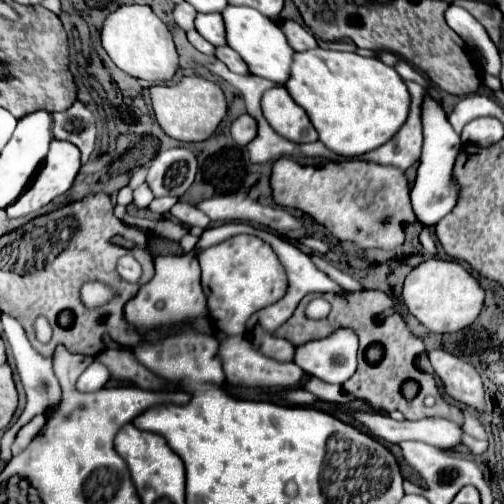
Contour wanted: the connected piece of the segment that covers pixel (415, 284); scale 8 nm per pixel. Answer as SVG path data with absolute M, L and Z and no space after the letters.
M430 258L416 266L404 280L402 296L410 314L414 314L430 332L458 332L470 326L484 306L484 290L478 280L454 260Z

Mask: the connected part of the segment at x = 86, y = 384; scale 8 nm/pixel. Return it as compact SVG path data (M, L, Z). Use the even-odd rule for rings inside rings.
M94 360L94 362L82 372L82 376L78 378L78 390L80 390L80 392L96 392L96 390L104 388L104 384L108 382L108 378L110 378L108 368Z

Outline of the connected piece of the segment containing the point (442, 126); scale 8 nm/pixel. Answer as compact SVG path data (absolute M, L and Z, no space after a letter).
M430 96L426 98L426 104L422 108L422 124L424 124L424 148L422 148L416 184L412 188L410 198L412 198L412 208L414 208L416 218L422 224L436 226L436 222L442 220L458 202L460 186L454 178L454 162L462 148L462 142L460 142L460 136L450 126L442 106L434 102Z

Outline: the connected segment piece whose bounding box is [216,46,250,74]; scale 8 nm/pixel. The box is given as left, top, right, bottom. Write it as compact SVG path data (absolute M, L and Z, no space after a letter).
M220 46L216 48L216 58L220 58L232 72L236 74L248 74L248 64L240 58L240 54L236 50L232 50L230 46Z

